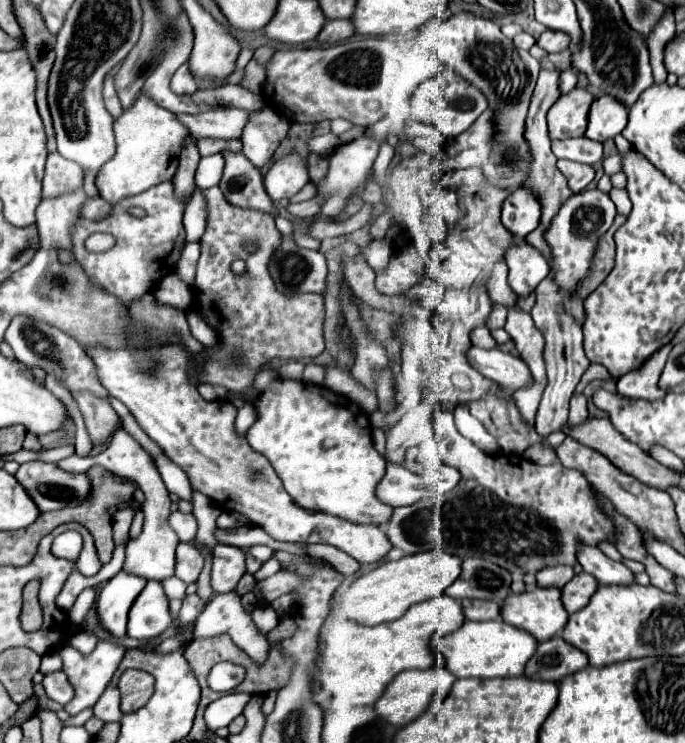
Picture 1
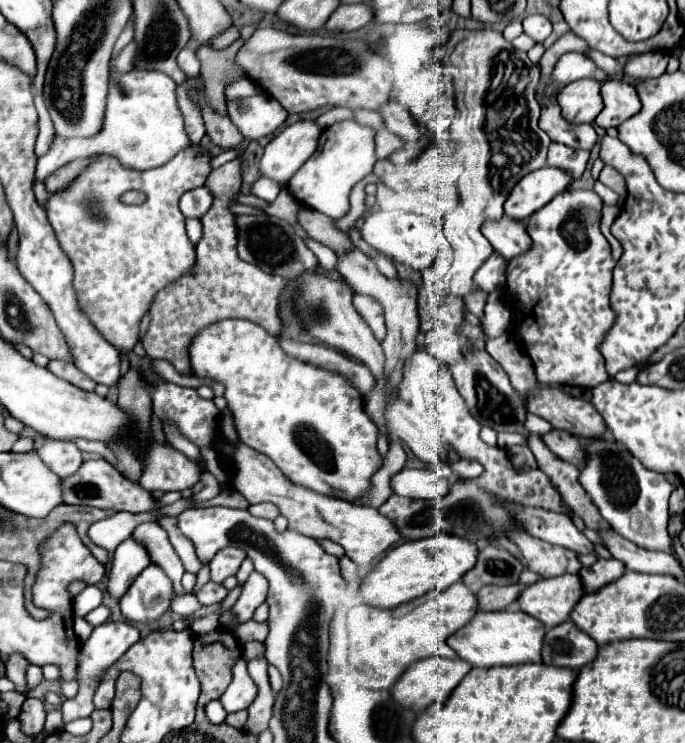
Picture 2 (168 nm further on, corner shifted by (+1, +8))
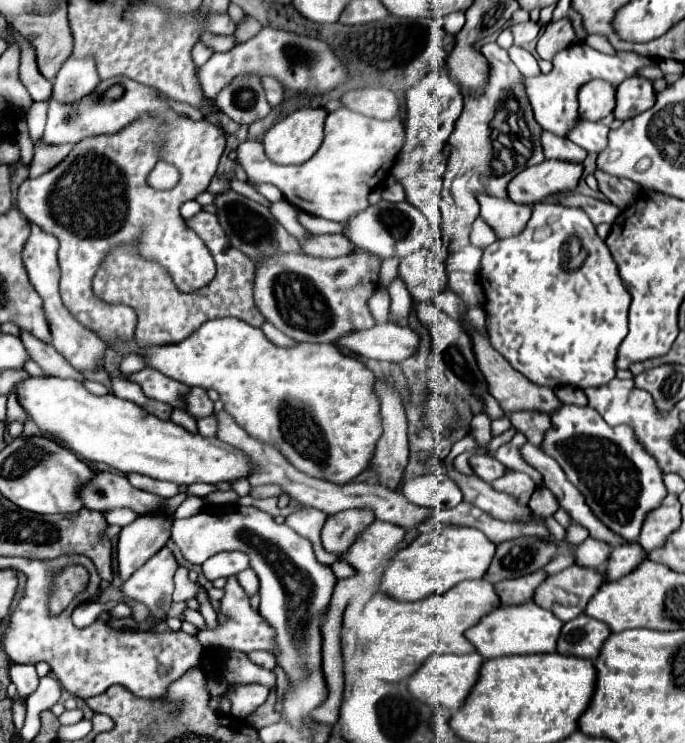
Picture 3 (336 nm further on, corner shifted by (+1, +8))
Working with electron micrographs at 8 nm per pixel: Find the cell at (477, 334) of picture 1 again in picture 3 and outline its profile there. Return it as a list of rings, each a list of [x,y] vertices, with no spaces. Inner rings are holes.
[[[415,251],[401,259],[399,279],[405,283],[413,301],[433,301],[447,283],[447,271],[433,261],[427,261],[425,253]]]

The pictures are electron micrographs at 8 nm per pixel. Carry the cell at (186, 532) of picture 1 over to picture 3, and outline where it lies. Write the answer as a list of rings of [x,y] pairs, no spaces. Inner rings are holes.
[[[207,505],[201,513],[175,519],[171,539],[179,545],[189,563],[201,565],[219,551],[245,551],[251,559],[251,569],[259,575],[259,613],[277,629],[277,645],[281,653],[277,663],[289,675],[293,689],[283,699],[283,717],[299,727],[299,721],[309,717],[309,711],[321,705],[327,697],[327,685],[321,671],[321,629],[319,611],[329,605],[333,587],[337,583],[331,567],[321,565],[307,539],[291,531],[291,527],[277,525],[273,517],[255,507],[241,505]]]

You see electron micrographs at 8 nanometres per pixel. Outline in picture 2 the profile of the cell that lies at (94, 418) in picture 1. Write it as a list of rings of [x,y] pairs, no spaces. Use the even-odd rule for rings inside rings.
[[[51,361],[51,363],[47,365],[47,369],[49,369],[53,375],[57,375],[57,377],[69,381],[71,385],[75,385],[75,387],[79,387],[79,389],[83,389],[83,391],[95,391],[95,387],[97,387],[97,383],[95,383],[93,379],[87,379],[87,375],[83,375],[73,363]]]

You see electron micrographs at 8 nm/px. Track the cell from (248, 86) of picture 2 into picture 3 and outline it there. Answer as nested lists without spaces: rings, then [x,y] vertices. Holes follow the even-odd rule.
[[[265,77],[265,81],[263,81],[263,85],[265,85],[265,93],[267,93],[267,101],[269,101],[269,105],[271,107],[275,107],[275,105],[279,105],[281,101],[283,101],[283,93],[285,93],[285,89],[281,87],[281,83],[273,77]]]

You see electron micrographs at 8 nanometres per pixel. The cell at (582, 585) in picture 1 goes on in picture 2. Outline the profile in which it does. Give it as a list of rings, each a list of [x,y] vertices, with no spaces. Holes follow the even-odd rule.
[[[597,559],[595,565],[591,567],[583,567],[579,571],[581,583],[583,583],[583,591],[591,593],[597,591],[599,587],[619,579],[619,575],[625,573],[625,565],[617,559]]]

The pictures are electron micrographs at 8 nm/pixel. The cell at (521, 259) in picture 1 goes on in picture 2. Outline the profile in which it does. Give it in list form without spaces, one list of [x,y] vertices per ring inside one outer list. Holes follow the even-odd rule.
[[[503,217],[501,221],[485,223],[481,231],[505,261],[511,261],[513,257],[519,257],[531,249],[531,237],[525,231],[523,221]]]

